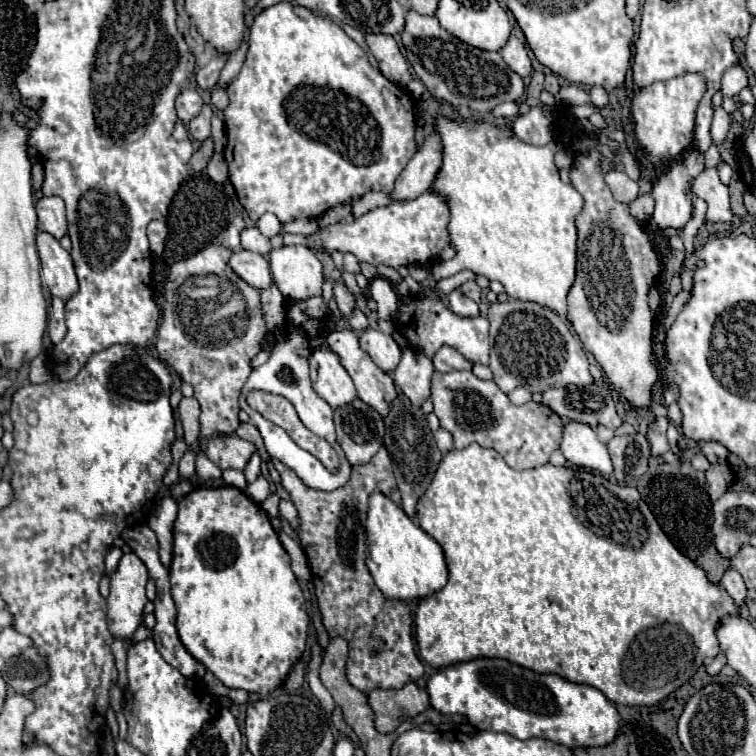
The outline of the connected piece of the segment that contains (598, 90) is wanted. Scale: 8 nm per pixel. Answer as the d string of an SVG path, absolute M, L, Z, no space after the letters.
M592 87L592 89L588 91L588 95L590 95L592 105L596 105L596 107L604 107L604 105L608 103L608 97L610 97L602 87Z

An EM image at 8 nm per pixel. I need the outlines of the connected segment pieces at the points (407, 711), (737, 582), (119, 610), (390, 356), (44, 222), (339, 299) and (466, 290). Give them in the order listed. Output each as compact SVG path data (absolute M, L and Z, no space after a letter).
M408 683L402 689L376 689L368 695L380 733L394 733L402 721L424 713L430 707L428 699L426 689L416 683Z
M728 569L722 577L722 587L732 595L732 599L738 603L738 605L744 605L746 601L746 585L744 585L744 579L742 575L736 571L736 569Z
M134 553L122 555L118 569L110 575L110 597L108 601L108 629L116 639L124 639L124 637L132 637L132 633L142 625L142 617L144 617L144 605L148 603L144 587L148 581L148 569L142 563L142 559Z
M374 329L362 331L360 349L364 349L370 355L370 359L386 373L398 367L400 355L402 355L402 349L396 345L396 341L390 335Z
M42 197L36 203L36 213L40 231L48 231L56 239L62 239L66 235L66 213L64 201L60 197Z
M334 283L334 299L338 303L342 317L350 319L352 311L356 309L356 301L354 301L354 295L348 291L348 287L344 283Z
M468 281L468 283L462 283L460 287L458 287L458 291L462 293L462 295L466 295L466 297L470 297L470 299L474 299L476 303L480 303L480 297L482 297L482 289L474 283L474 281Z

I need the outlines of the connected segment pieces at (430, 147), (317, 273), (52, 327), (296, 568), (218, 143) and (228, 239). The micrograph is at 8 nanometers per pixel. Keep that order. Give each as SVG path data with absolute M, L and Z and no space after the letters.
M430 131L424 137L422 147L416 151L406 169L396 179L392 197L396 201L404 201L422 195L434 185L440 167L442 167L442 141L436 131Z
M302 245L274 249L270 253L274 283L288 301L306 301L322 295L324 269L320 259Z
M54 297L52 305L48 309L48 335L52 343L60 343L66 335L66 323L64 323L64 301Z
M278 533L278 537L280 537L280 543L284 545L284 549L288 551L290 559L292 559L292 571L296 573L296 577L308 581L310 579L310 569L308 569L308 561L306 561L306 555L302 553L300 545L294 539L290 539L286 533Z
M211 119L211 138L214 139L214 151L224 151L226 145L226 130L222 119Z
M240 215L234 217L234 221L228 225L228 229L220 235L220 241L226 245L226 247L232 247L232 249L238 249L240 247L240 233L246 229L246 223Z

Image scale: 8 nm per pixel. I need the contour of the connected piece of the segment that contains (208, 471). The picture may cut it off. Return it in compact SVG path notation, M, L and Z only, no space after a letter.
M198 451L198 457L196 457L196 477L212 479L212 477L220 477L220 475L222 475L220 467L216 467L202 451Z

